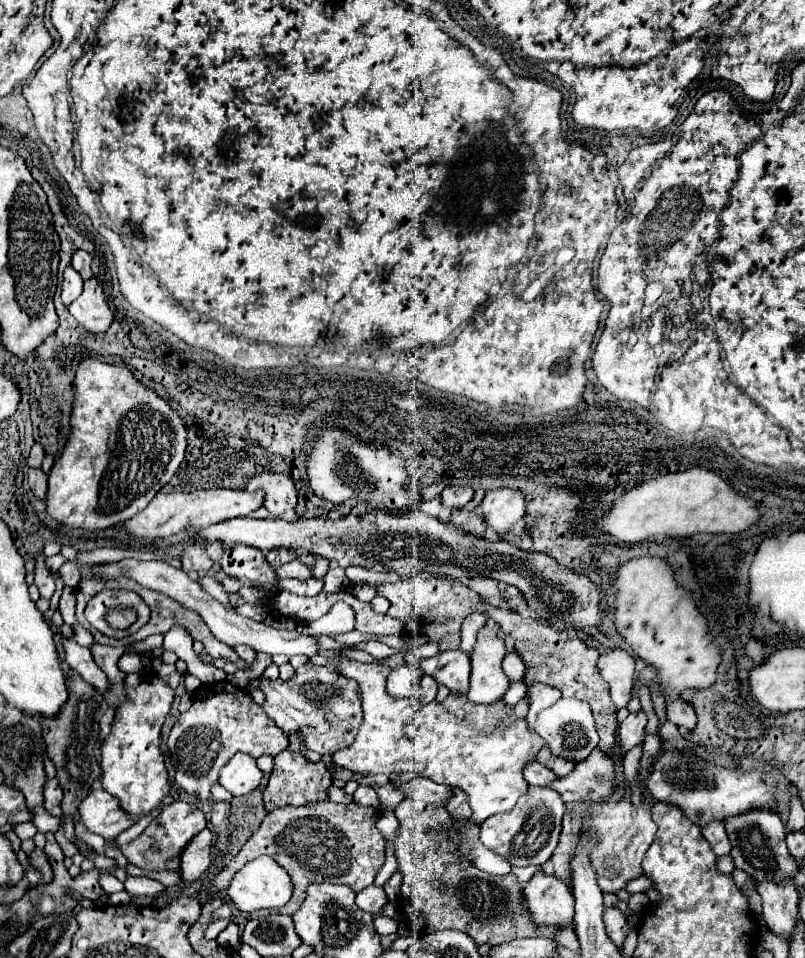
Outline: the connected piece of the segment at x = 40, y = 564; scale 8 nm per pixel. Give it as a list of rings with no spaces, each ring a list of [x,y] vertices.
[[[43,552],[35,558],[35,586],[39,588],[43,598],[51,598],[55,592],[55,580],[53,580],[51,570],[45,566],[45,554]]]

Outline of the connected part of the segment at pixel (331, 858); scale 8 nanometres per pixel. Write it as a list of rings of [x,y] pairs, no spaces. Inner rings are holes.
[[[315,802],[309,806],[287,806],[269,812],[263,818],[261,828],[245,842],[241,852],[227,864],[227,868],[213,880],[207,894],[217,894],[225,890],[225,882],[231,882],[233,874],[241,870],[249,860],[255,860],[261,854],[271,856],[285,868],[293,882],[293,896],[291,900],[275,910],[261,909],[251,913],[252,918],[275,914],[287,914],[299,910],[301,902],[305,900],[305,890],[309,882],[333,882],[333,884],[349,884],[355,892],[361,892],[365,886],[373,884],[377,872],[385,862],[385,840],[377,830],[377,820],[381,812],[375,808],[359,806],[357,802],[351,804],[335,804],[335,802]]]

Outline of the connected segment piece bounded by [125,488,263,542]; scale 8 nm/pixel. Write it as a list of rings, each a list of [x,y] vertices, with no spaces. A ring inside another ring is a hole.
[[[201,490],[201,492],[171,492],[171,494],[157,494],[151,504],[135,514],[131,520],[127,520],[125,528],[129,534],[153,542],[157,538],[169,538],[185,528],[207,528],[211,524],[237,518],[237,516],[249,516],[253,510],[263,506],[263,490],[249,492],[249,490]]]

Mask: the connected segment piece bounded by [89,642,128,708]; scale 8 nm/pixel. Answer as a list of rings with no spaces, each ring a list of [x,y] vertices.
[[[97,642],[89,648],[91,654],[93,654],[93,660],[97,662],[97,666],[113,682],[111,694],[115,696],[115,700],[113,700],[115,708],[125,698],[125,692],[123,692],[123,678],[125,678],[125,674],[121,670],[117,670],[117,660],[127,652],[127,649],[127,646],[103,646],[103,644],[97,644]]]

